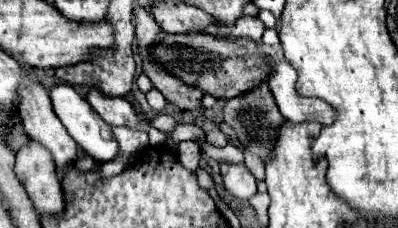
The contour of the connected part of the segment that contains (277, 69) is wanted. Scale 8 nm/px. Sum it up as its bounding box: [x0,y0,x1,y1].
[268,61,336,125]

